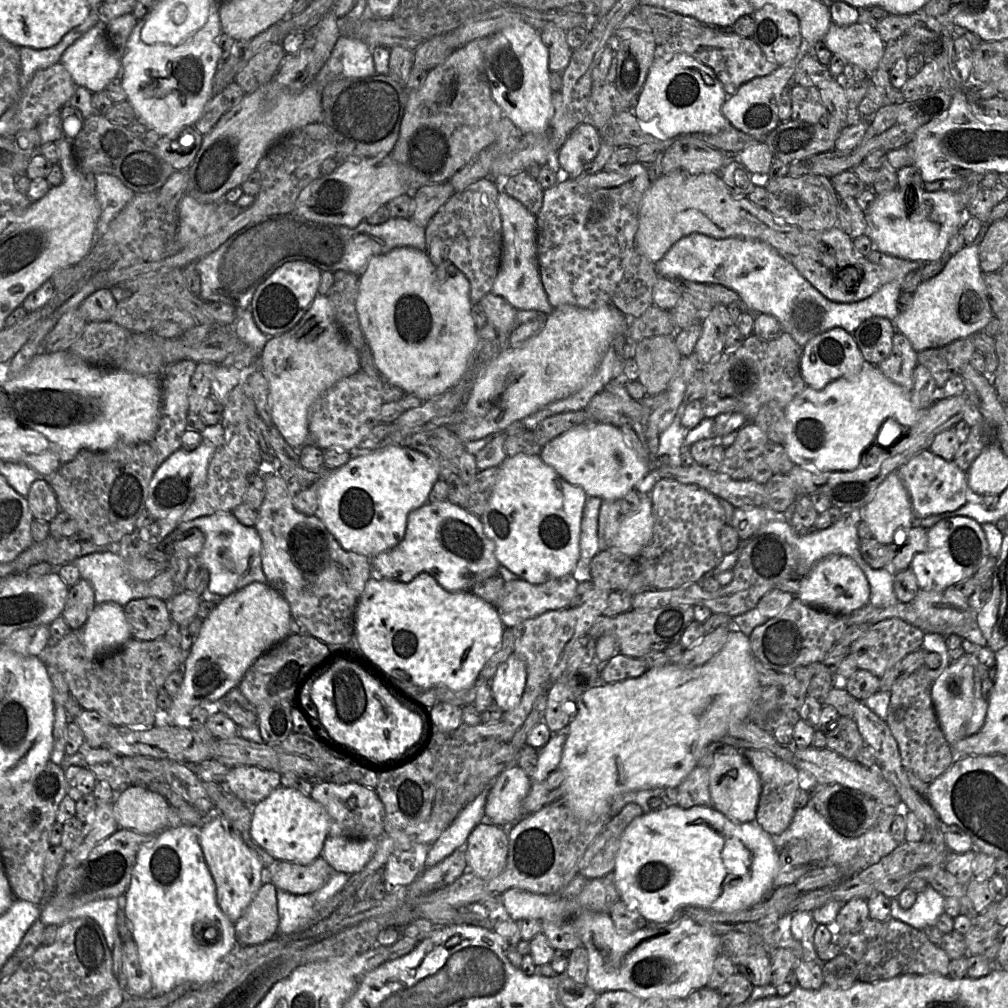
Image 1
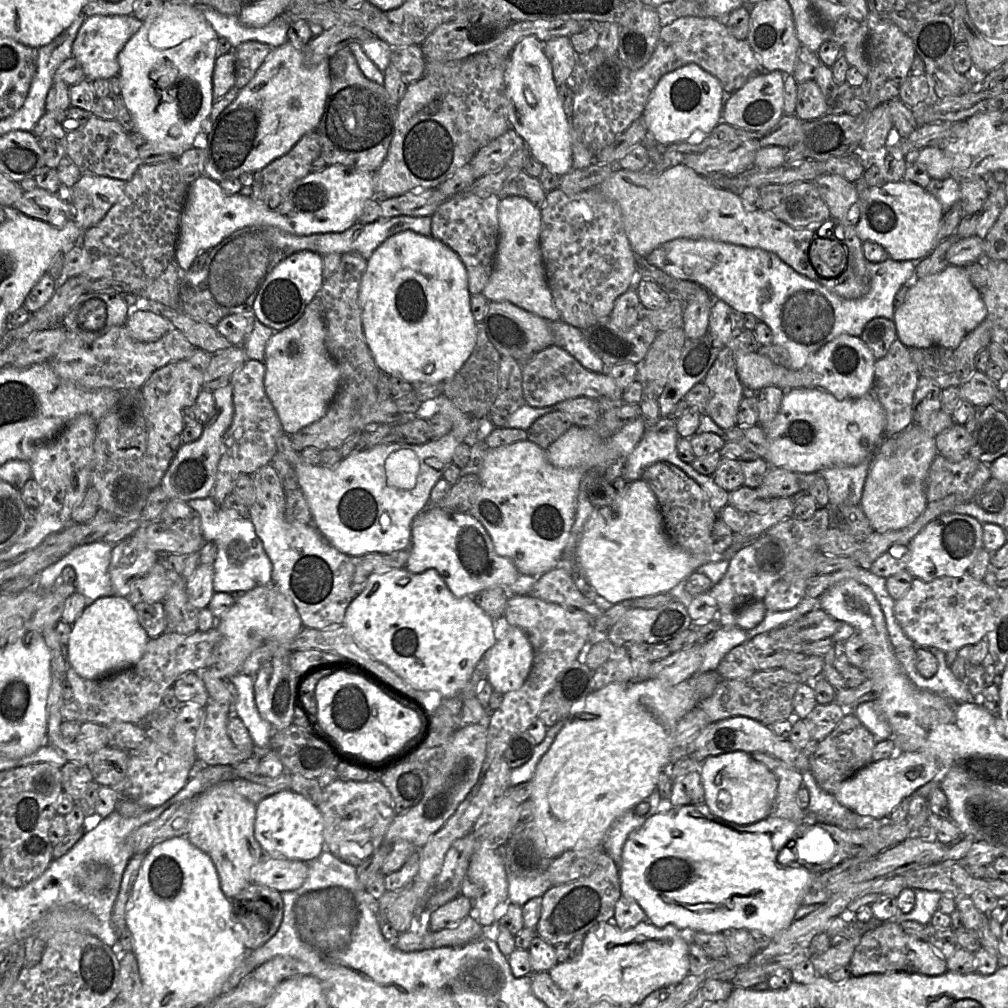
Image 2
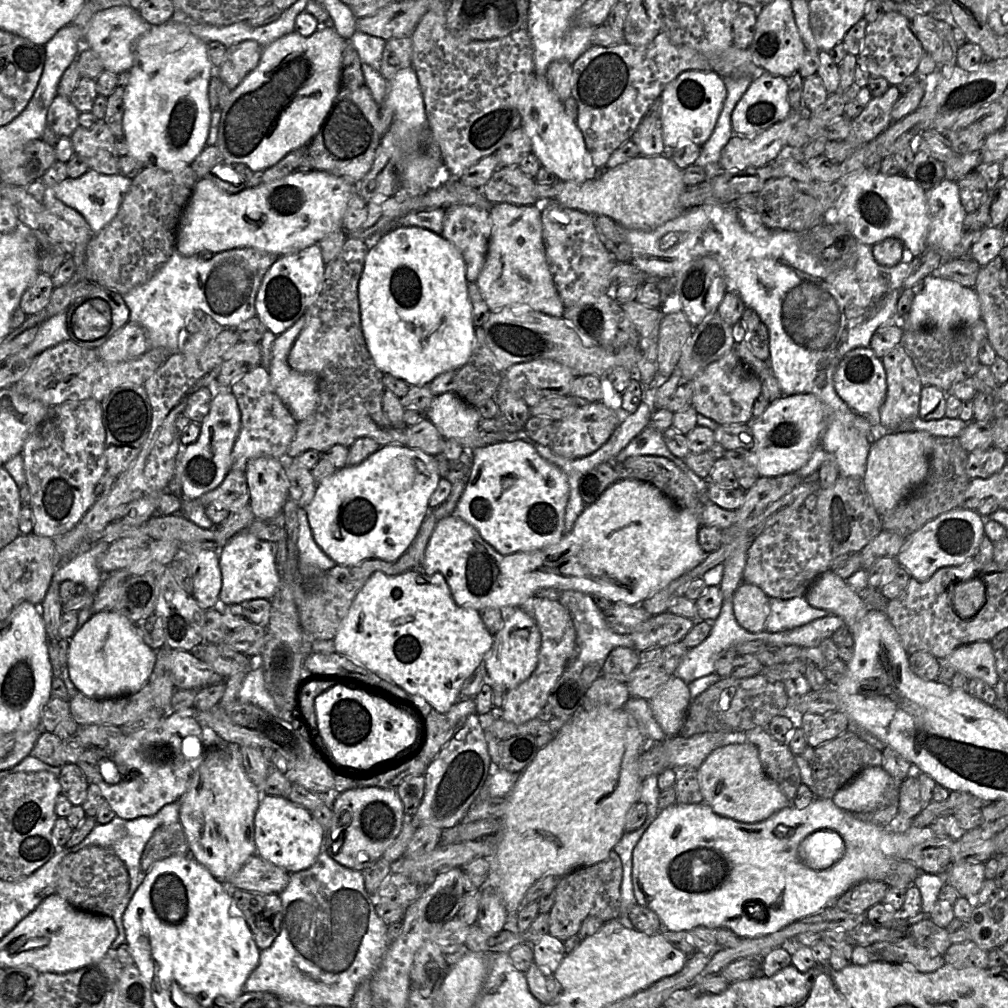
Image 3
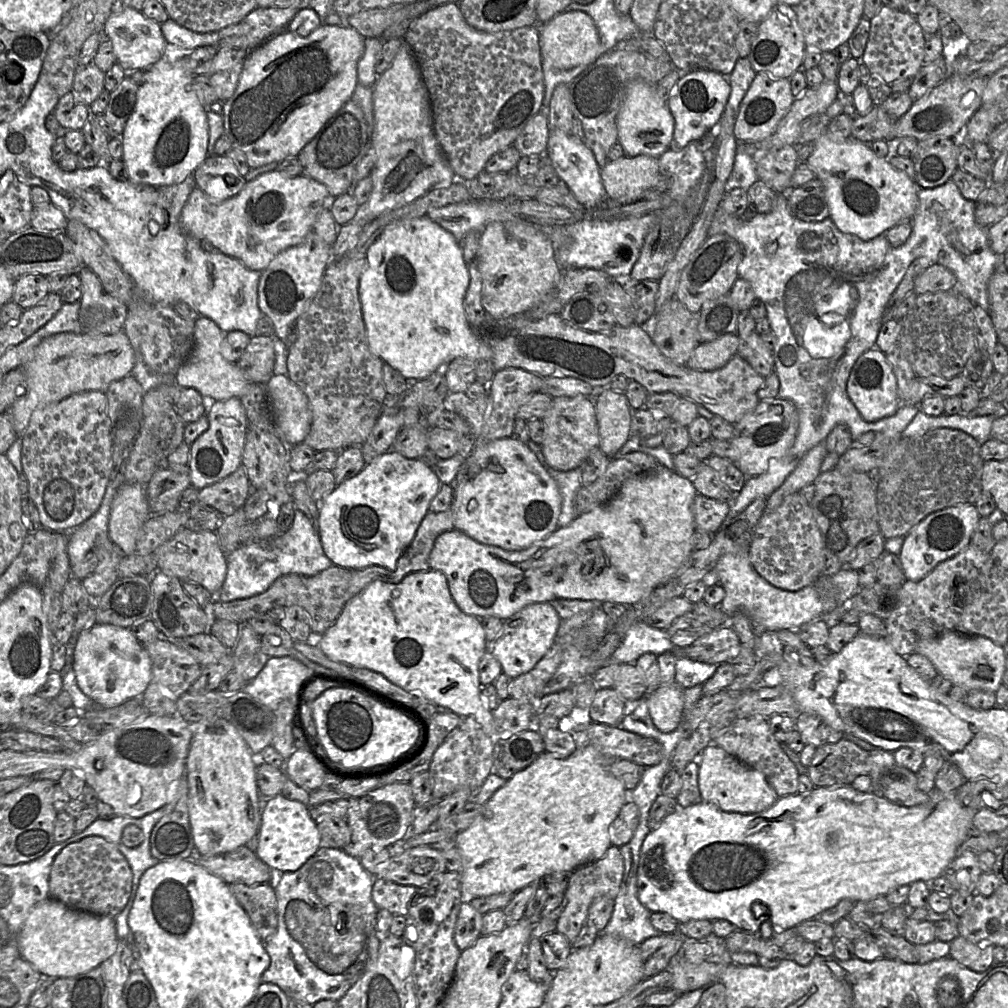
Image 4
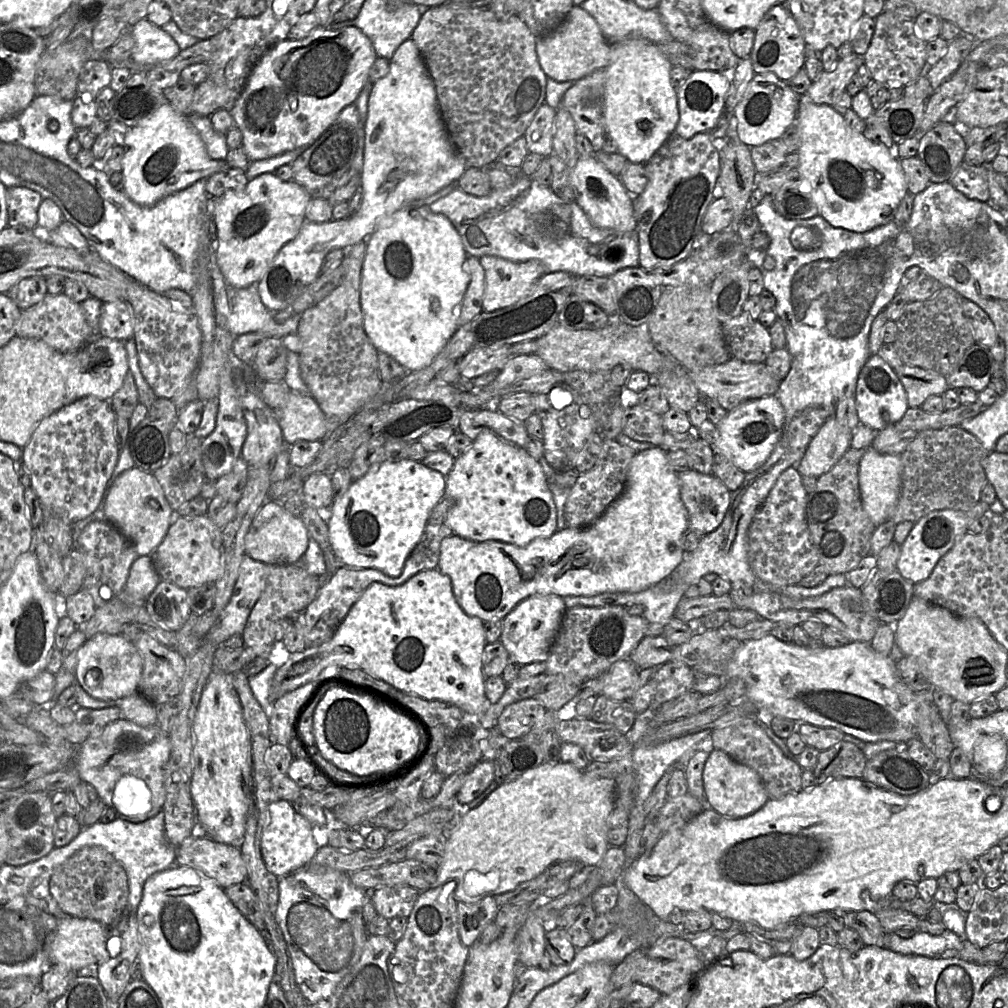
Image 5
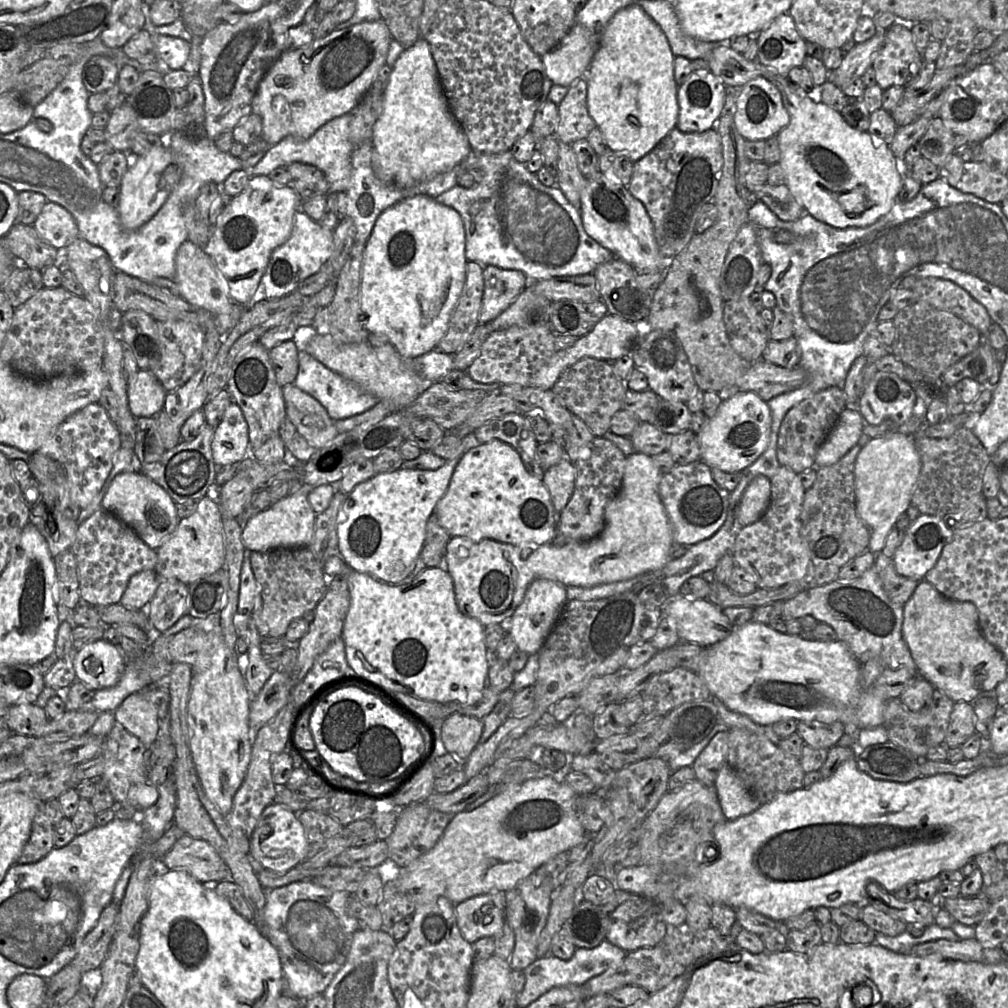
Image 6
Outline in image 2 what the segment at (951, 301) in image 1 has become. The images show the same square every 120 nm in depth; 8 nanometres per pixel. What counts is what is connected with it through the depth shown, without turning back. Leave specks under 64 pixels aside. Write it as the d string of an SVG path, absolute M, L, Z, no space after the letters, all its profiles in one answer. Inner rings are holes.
M949 265L938 273L913 278L905 302L896 308L893 321L898 340L909 349L933 346L955 349L985 319L987 308L982 294L969 279L966 267Z

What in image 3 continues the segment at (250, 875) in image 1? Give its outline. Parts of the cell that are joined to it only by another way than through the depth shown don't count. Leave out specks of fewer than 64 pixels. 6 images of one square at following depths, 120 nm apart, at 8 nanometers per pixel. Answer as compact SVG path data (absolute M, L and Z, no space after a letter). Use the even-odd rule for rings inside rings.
M205 729L204 744L203 761L194 770L180 799L179 822L187 836L191 856L221 883L229 884L244 863L256 854L254 817L262 794L244 770L239 745L226 742L214 731Z

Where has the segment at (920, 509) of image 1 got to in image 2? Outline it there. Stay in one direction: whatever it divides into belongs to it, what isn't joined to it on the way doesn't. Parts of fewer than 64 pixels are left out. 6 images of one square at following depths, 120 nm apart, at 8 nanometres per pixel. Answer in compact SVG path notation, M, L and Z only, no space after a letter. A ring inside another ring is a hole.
M937 454L926 478L927 500L933 502L951 494L973 500L990 478L990 464L970 457L951 461Z

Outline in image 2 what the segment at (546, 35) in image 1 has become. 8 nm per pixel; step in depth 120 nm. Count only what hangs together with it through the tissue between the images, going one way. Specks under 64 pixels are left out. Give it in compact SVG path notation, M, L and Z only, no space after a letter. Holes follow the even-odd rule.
M566 36L550 39L544 44L544 53L552 66L556 86L567 83L577 61L577 53Z

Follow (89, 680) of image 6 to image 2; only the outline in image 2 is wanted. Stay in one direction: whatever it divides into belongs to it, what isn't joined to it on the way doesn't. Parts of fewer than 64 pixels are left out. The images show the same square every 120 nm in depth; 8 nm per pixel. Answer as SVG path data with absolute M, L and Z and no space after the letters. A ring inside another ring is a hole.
M102 597L87 606L72 625L66 646L67 661L79 676L97 679L136 664L149 640L139 624L134 606L127 597Z

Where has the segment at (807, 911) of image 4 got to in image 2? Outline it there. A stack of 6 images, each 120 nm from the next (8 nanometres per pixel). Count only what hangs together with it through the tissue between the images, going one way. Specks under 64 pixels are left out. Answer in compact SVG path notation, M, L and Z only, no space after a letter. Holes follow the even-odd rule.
M705 803L672 807L667 811L661 811L647 819L640 828L634 830L623 846L619 868L621 895L637 902L645 911L647 920L657 927L674 924L681 931L691 933L696 931L714 933L725 930L747 930L753 934L760 934L762 938L773 938L794 921L795 914L802 906L803 899L816 877L812 873L811 867L795 865L795 863L788 865L789 859L783 859L784 855L788 857L789 848L792 849L790 842L800 833L800 826L792 820L779 817L767 817L753 824L737 825L712 814Z

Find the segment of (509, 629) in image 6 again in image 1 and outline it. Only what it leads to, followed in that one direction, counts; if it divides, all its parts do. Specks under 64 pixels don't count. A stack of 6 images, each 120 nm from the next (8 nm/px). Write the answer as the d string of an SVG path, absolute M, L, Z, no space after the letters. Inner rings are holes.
M513 652L500 664L490 681L493 701L503 712L515 709L521 701L526 685L525 663Z

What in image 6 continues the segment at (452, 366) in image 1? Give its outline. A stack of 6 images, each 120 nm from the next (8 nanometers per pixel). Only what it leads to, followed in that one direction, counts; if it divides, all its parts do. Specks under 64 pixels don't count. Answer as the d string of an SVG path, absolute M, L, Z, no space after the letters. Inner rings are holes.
M416 195L404 199L383 211L377 218L373 231L364 250L360 285L360 307L364 328L376 336L386 337L397 352L405 359L412 360L437 348L449 327L453 310L461 296L465 281L467 258L465 255L466 234L460 214L453 208L438 203L433 197Z

